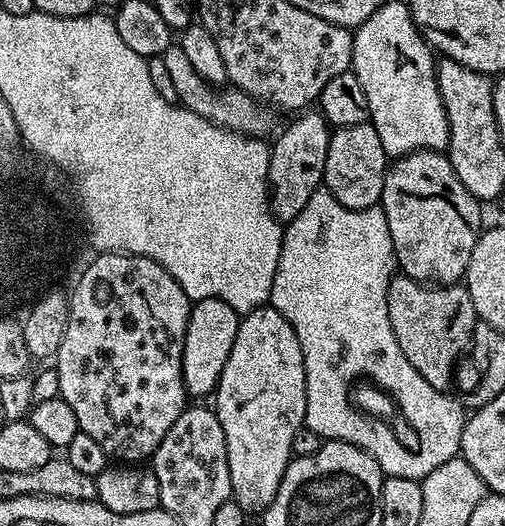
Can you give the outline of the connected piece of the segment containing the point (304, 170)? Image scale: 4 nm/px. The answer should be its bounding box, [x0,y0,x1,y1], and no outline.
[267,109,332,225]

